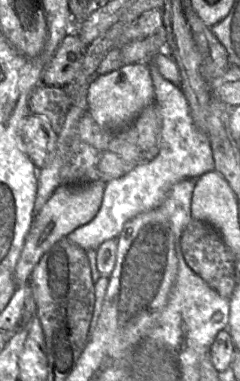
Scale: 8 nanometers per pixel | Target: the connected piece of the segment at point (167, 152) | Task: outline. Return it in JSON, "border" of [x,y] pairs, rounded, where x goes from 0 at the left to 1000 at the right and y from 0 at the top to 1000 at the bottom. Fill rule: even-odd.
{"border":[[[625,168],[625,186],[646,234],[646,268],[679,315],[663,402],[633,423],[567,438],[508,465],[458,472],[396,572],[275,619],[292,635],[358,659],[408,654],[429,635],[492,625],[525,583],[588,559],[658,546],[733,480],[771,470],[821,472],[896,446],[875,362],[813,325],[754,226],[654,192],[638,168]]]}

